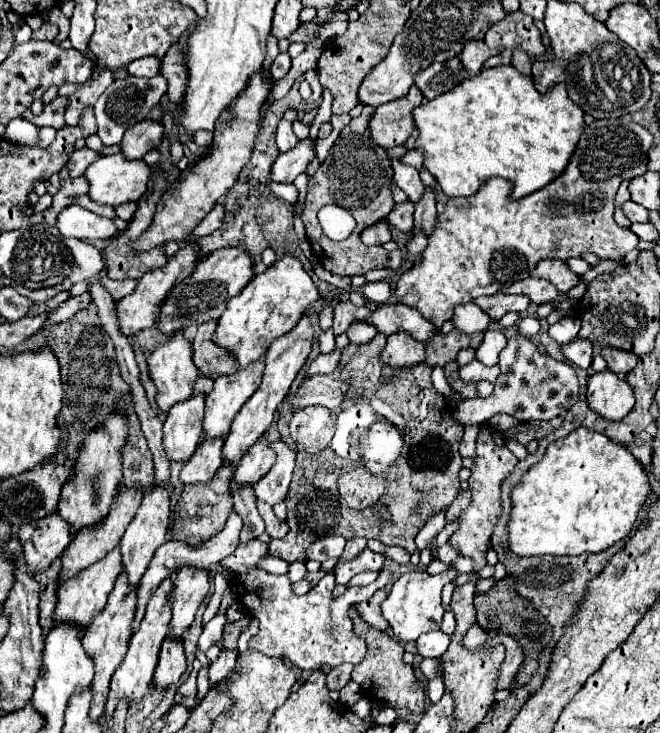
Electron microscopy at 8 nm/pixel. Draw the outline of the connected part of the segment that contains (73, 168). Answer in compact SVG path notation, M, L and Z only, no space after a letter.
M83 147L83 149L73 151L71 159L67 161L69 175L71 175L71 177L83 175L83 173L87 171L87 167L89 167L91 163L95 163L95 159L99 159L99 157L101 157L99 151L93 151L93 149L89 149L89 147Z

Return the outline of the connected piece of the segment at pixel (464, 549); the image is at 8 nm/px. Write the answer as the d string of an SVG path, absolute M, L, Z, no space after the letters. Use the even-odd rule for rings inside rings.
M485 423L477 437L477 455L473 459L471 477L469 477L469 489L473 493L473 499L471 499L469 507L459 515L461 529L455 535L451 535L451 539L449 539L449 543L455 549L459 549L463 555L485 557L485 553L489 549L487 543L489 543L491 533L501 515L501 483L515 469L517 463L519 463L519 459L507 449L503 433L497 427Z

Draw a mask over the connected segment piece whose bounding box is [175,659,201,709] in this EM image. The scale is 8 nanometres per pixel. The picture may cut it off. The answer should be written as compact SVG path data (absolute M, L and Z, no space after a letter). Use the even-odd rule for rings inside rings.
M195 659L193 661L193 669L189 675L189 679L177 689L175 693L175 703L177 705L185 705L189 709L193 709L199 701L197 701L197 675L201 669L201 663Z

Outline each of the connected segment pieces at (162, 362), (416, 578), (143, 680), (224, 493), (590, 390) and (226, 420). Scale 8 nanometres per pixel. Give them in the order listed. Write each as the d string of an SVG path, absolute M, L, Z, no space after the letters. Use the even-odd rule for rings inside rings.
M175 331L167 335L167 341L163 345L157 345L157 349L149 355L147 363L149 363L151 379L157 385L157 403L163 413L167 413L175 403L191 397L199 371L195 371L195 363L191 359L191 341L183 335L183 331Z
M449 569L439 573L439 575L429 575L427 571L409 571L403 573L391 587L387 599L381 603L383 617L391 625L391 635L399 641L415 641L419 635L437 631L441 629L441 617L445 609L441 607L441 589L443 585L451 582L457 577L454 569Z
M171 573L171 579L163 579L163 585L159 585L155 595L151 595L151 599L147 603L145 617L143 617L143 621L139 625L139 631L135 631L135 635L131 637L127 655L125 655L123 663L117 667L117 671L113 673L111 693L109 693L107 707L105 707L107 717L111 717L111 713L115 711L119 699L127 697L131 703L135 703L147 693L147 687L149 687L149 683L153 679L153 671L155 671L155 665L157 665L157 655L159 655L159 649L161 649L161 641L167 635L167 619L171 619L171 611L167 611L167 595L171 595L173 579L175 579L175 573Z
M225 463L223 467L219 467L211 483L193 483L191 487L183 489L181 499L177 501L175 511L173 511L173 527L169 533L171 539L183 541L189 547L199 547L201 543L205 543L207 539L211 539L225 527L227 517L233 511L233 501L231 501L231 491L229 491L231 477L233 477L233 467Z
M609 369L601 373L591 373L587 381L587 401L589 407L609 421L623 419L635 405L633 387L619 379Z
M263 359L251 363L251 367L237 369L235 375L219 375L205 403L203 439L227 437L229 427L243 403L255 393L263 375Z

